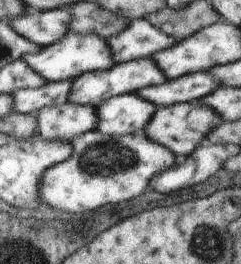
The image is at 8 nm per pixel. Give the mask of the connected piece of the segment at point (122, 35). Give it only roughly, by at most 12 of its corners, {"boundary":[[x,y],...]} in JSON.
{"boundary":[[143,18],[105,41],[115,63],[178,43]]}

